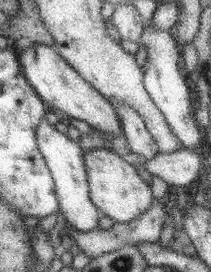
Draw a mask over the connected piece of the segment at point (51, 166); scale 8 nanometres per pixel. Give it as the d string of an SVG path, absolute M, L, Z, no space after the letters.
M44 118L36 126L35 138L38 151L42 154L54 182L54 193L58 200L58 213L64 218L66 224L74 230L88 232L98 229L97 223L101 213L91 202L88 195L88 182L83 160L84 152L81 147L77 142L58 132L53 125L49 125Z

